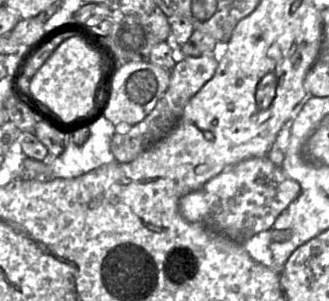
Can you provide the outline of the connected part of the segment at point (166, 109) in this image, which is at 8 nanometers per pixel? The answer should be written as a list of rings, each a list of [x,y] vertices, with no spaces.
[[[213,55],[184,57],[170,71],[170,81],[166,92],[158,100],[154,109],[139,123],[133,125],[126,133],[115,133],[110,150],[115,160],[128,163],[164,139],[176,127],[190,99],[214,76],[218,62]]]

